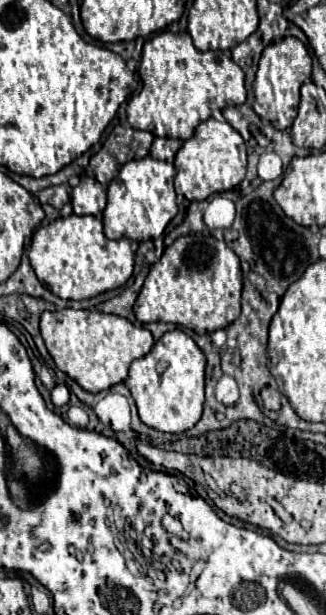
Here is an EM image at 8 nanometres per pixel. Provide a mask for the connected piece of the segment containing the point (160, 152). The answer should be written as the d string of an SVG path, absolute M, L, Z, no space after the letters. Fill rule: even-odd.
M156 137L150 149L150 156L160 160L173 161L182 144L183 142L179 139Z

